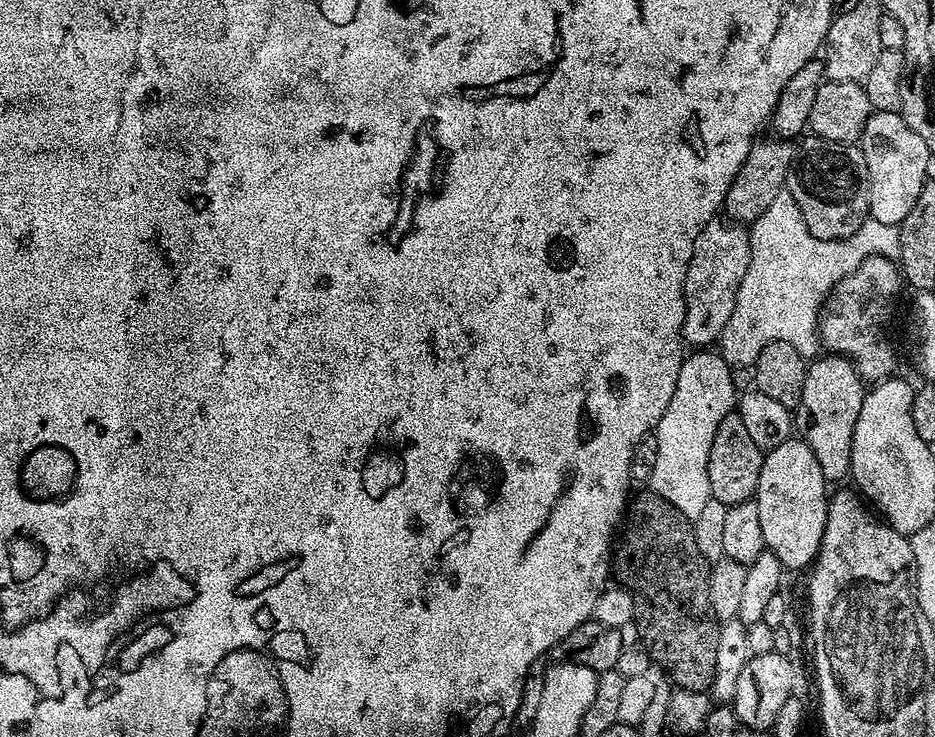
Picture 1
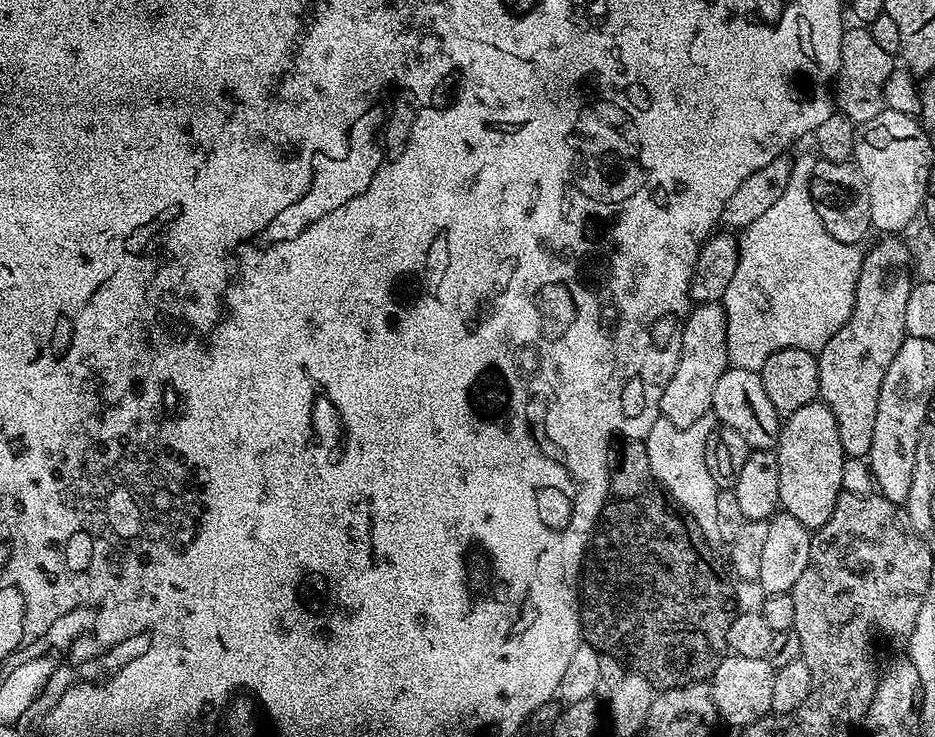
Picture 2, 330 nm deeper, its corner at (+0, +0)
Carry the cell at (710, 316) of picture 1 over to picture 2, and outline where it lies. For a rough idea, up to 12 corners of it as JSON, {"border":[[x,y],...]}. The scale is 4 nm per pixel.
{"border":[[723,303],[684,318],[661,417],[685,428],[712,412],[730,365]]}

